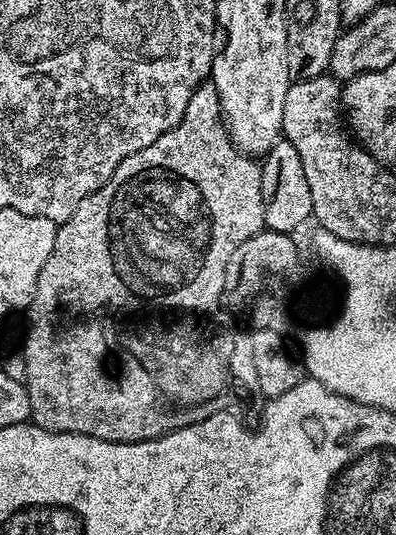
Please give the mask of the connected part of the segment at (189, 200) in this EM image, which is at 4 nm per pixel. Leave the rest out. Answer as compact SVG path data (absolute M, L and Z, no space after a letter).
M204 82L199 85L193 98L189 98L189 106L185 106L185 114L181 122L173 126L173 130L161 134L153 146L145 146L145 150L129 154L129 158L125 158L121 166L113 170L109 182L89 194L85 202L73 210L70 218L56 227L53 254L49 254L49 258L45 258L45 266L41 266L37 290L26 313L27 337L23 340L22 379L29 394L30 423L50 432L85 434L118 444L141 442L201 422L214 412L230 409L231 399L242 392L259 392L257 366L253 366L253 350L248 333L222 324L215 320L211 312L218 310L219 303L224 303L225 270L233 250L237 250L245 238L253 238L253 234L264 231L261 182L260 161L234 145L224 124L218 92L211 82Z

